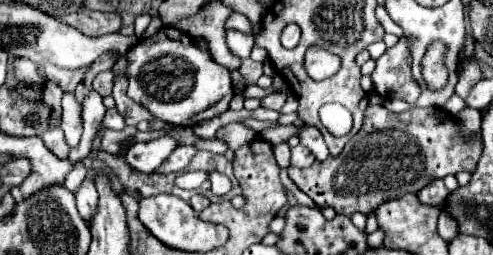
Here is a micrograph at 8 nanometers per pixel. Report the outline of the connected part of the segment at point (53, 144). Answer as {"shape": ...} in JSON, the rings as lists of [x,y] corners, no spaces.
{"shape":[[[50,129],[50,131],[46,131],[46,133],[42,135],[42,139],[44,139],[46,147],[48,147],[56,157],[60,157],[60,159],[66,159],[66,157],[68,157],[70,145],[66,143],[66,137],[64,137],[62,129]]]}

